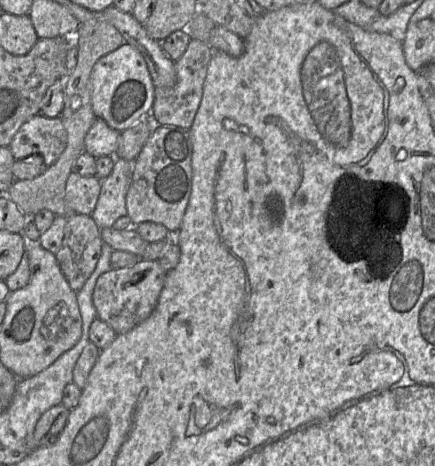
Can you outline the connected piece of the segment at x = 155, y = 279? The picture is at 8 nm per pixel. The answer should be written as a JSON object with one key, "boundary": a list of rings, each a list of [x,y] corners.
{"boundary":[[[139,259],[133,266],[111,269],[101,274],[93,291],[93,304],[97,317],[107,323],[117,334],[126,333],[145,319],[155,309],[163,289],[167,271],[158,260]]]}

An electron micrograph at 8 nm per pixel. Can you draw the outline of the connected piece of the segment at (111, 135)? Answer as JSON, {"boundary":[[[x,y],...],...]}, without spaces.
{"boundary":[[[96,118],[84,140],[84,151],[94,158],[114,156],[119,132],[112,129],[101,118]]]}

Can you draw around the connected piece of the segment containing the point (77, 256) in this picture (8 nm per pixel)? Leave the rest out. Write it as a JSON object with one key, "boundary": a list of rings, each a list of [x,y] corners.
{"boundary":[[[71,213],[64,238],[55,254],[59,267],[73,291],[80,291],[93,273],[102,252],[101,228],[91,215]]]}

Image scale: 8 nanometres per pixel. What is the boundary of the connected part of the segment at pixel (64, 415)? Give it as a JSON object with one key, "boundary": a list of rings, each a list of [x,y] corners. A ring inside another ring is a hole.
{"boundary":[[[59,404],[42,414],[34,430],[34,449],[51,445],[57,440],[67,423],[70,410]]]}

